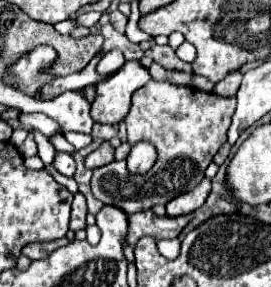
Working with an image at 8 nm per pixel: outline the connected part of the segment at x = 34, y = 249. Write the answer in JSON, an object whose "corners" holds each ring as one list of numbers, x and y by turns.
{"corners":[[59,238,59,240,51,240,51,242,31,242,31,244,25,244,21,254,31,258,31,260,39,260,39,258,45,258,49,252,53,252,55,248,61,248,69,244,67,238]]}

